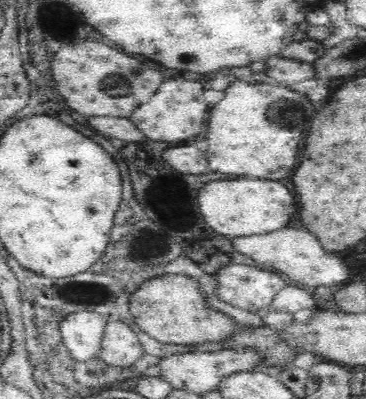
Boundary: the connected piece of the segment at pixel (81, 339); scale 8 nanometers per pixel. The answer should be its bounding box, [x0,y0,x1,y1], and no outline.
[59,311,107,362]

